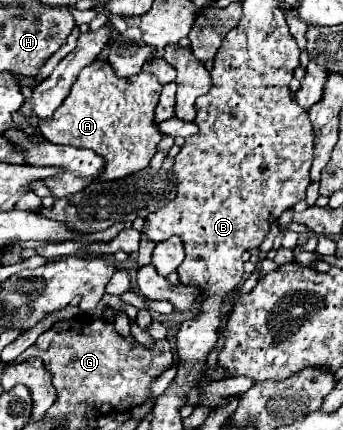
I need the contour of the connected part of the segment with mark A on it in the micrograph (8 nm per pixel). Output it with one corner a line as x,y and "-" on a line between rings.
92,62
80,72
68,98
54,112
52,120
38,124
40,134
53,144
90,148
102,156
106,164
96,182
126,178
150,166
156,146
162,140
154,122
160,92
162,84
152,74
140,72
130,78
118,78
114,76
110,64

